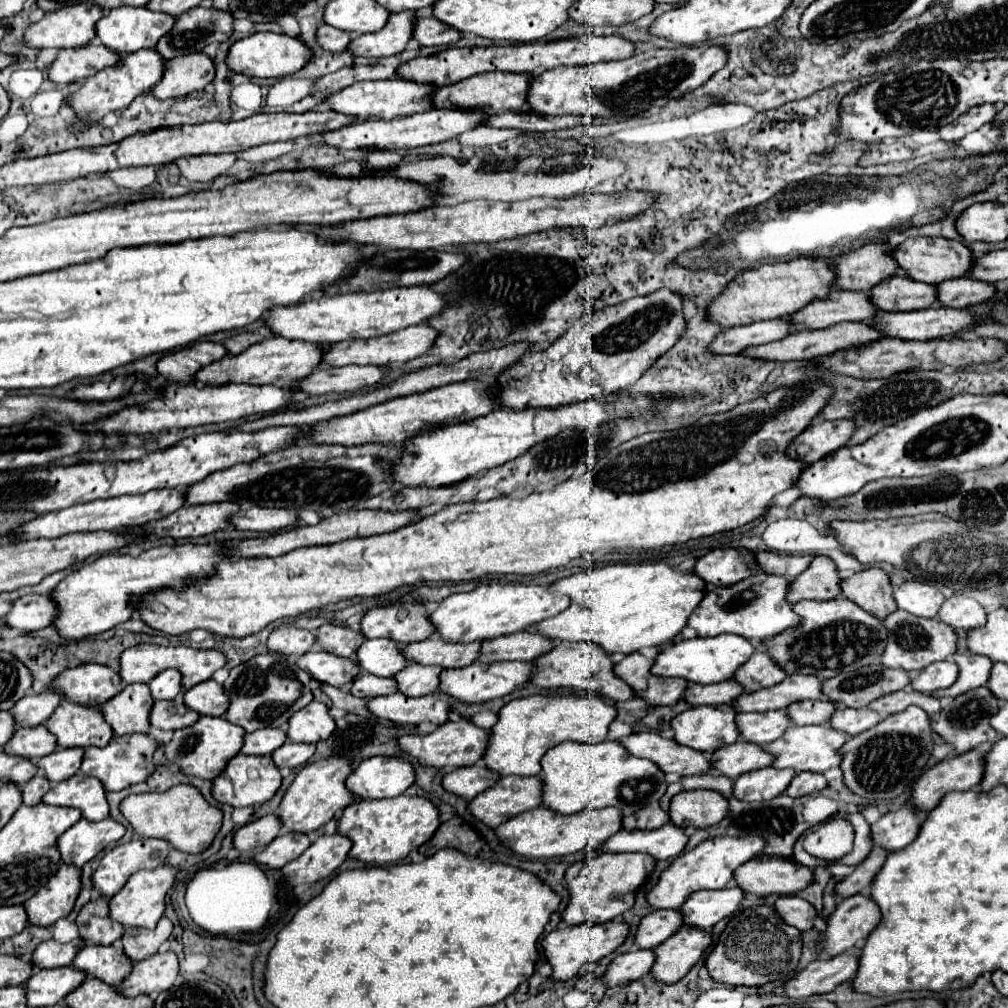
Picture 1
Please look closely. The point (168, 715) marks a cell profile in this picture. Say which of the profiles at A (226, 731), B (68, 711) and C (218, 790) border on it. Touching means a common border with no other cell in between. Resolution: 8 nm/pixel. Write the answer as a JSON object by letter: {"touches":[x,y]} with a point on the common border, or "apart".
{"A":{"touches":[188,725]},"B":"apart","C":"apart"}

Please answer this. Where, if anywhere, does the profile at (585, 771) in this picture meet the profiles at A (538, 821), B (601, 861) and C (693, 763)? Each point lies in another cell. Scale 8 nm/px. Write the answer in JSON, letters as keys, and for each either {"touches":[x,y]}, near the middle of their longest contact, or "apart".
{"A":{"touches":[582,809]},"B":"apart","C":{"touches":[640,757]}}

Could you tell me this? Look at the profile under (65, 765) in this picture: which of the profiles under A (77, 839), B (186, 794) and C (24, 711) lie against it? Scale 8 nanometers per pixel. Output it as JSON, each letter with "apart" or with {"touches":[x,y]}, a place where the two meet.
{"A":"apart","B":"apart","C":"apart"}

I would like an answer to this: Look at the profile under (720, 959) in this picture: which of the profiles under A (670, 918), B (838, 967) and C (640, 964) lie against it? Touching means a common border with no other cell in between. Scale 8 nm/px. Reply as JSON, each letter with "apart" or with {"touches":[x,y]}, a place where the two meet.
{"A":"apart","B":{"touches":[793,976]},"C":"apart"}

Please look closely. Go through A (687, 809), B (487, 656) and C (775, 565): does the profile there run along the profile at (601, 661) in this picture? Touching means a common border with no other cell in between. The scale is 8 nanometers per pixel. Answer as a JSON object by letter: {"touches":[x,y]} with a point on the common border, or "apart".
{"A":"apart","B":{"touches":[543,653]},"C":"apart"}

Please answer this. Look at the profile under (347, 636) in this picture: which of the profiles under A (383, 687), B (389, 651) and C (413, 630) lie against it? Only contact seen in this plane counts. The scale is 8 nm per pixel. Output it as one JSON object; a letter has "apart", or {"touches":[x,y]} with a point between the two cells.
{"A":"apart","B":{"touches":[357,649]},"C":{"touches":[362,635]}}

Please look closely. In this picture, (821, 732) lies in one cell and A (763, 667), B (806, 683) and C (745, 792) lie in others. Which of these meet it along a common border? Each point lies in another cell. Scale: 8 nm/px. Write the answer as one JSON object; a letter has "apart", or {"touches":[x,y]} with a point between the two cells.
{"A":"apart","B":"apart","C":{"touches":[784,768]}}

